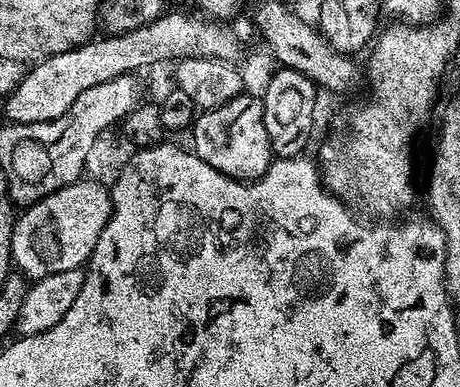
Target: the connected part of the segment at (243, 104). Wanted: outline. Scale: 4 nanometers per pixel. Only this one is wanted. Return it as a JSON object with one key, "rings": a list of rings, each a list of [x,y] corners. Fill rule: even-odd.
{"rings":[[[242,94],[231,98],[229,102],[218,108],[202,111],[191,125],[192,132],[192,151],[196,152],[199,158],[203,158],[207,166],[215,166],[219,174],[252,182],[273,165],[275,157],[271,150],[271,138],[267,138],[267,126],[263,126],[260,95]]]}

